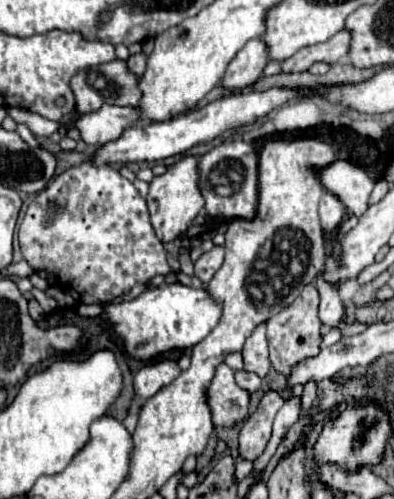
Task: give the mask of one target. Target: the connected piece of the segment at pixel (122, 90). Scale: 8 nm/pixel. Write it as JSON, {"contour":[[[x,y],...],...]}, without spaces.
{"contour":[[[112,60],[100,66],[90,66],[84,70],[78,70],[78,74],[72,76],[70,88],[74,92],[74,98],[78,102],[78,112],[94,112],[102,104],[118,104],[118,106],[136,106],[140,100],[140,90],[138,90],[138,78],[128,72],[126,62],[122,60]]]}

